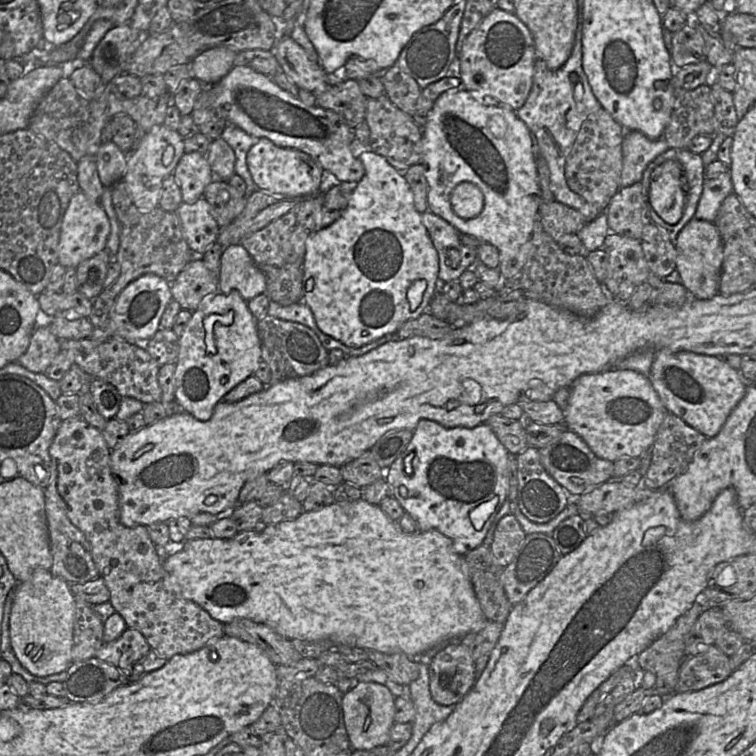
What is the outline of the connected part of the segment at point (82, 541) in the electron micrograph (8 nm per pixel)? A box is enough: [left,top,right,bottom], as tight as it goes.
[45,496,100,584]

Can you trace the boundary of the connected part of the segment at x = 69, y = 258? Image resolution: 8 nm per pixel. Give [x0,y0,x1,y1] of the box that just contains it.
[58,190,109,268]

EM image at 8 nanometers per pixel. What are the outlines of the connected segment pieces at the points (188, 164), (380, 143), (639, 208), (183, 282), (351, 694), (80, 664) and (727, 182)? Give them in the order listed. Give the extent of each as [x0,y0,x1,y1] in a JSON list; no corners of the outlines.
[[173,151,215,204],[365,95,422,172],[606,182,651,240],[170,256,218,312],[343,682,395,750],[62,657,130,703],[695,172,733,222]]

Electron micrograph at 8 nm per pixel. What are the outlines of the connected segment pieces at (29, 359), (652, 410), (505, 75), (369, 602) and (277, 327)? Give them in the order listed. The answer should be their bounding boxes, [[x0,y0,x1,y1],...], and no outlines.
[[17,326,60,373],[564,369,668,462],[459,7,538,111],[162,498,488,658],[257,315,329,383]]

